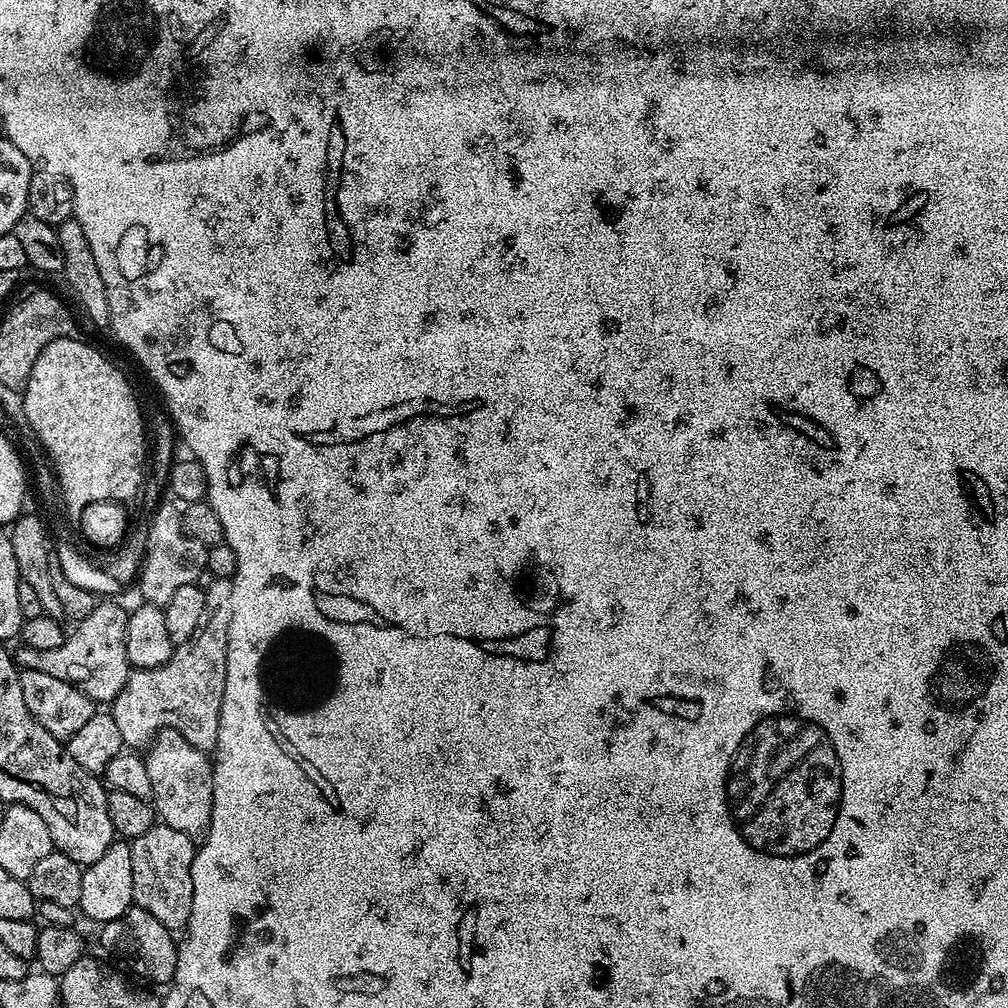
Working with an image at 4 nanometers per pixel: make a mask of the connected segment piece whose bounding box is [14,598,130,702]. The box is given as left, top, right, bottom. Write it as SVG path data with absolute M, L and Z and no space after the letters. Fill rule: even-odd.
M112 598L101 599L94 606L94 611L82 618L67 633L58 646L58 650L34 650L23 646L17 647L14 660L21 669L42 670L42 674L50 674L54 678L62 678L73 684L82 694L86 694L94 702L111 702L126 686L130 665L126 658L126 622L129 609L115 604Z

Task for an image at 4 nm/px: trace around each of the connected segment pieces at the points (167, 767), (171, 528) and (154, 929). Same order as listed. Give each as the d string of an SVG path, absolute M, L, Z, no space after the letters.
M163 728L152 741L144 756L146 771L150 774L151 803L157 817L174 830L193 838L208 834L212 803L214 802L214 778L209 753L198 750L178 730Z
M160 506L151 513L151 516L149 538L138 573L139 599L146 604L163 606L170 602L170 598L180 587L195 584L201 579L199 576L208 564L209 549L202 542L190 538L190 534L186 534L179 511L167 512L164 506Z
M131 907L118 918L103 925L100 931L100 944L117 960L117 965L125 964L136 976L149 980L152 984L171 984L176 969L177 941L172 941L173 933L154 914L138 907Z

